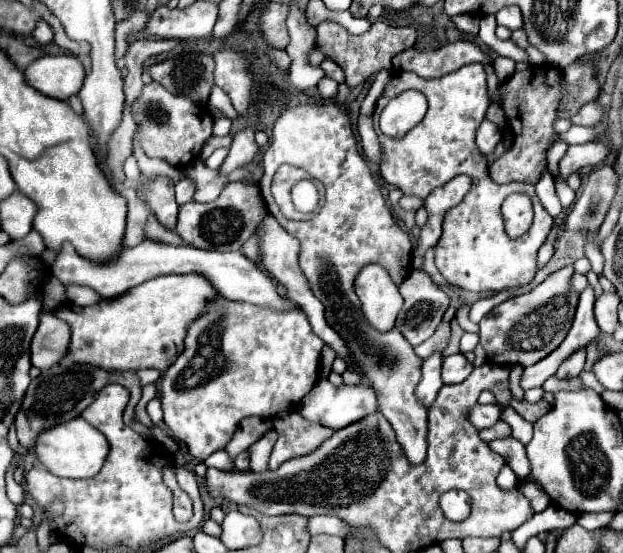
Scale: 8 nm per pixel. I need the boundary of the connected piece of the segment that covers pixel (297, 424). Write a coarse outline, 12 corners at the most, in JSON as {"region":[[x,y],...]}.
{"region":[[298,411],[274,419],[278,441],[270,469],[314,451],[334,433],[304,421]]}

